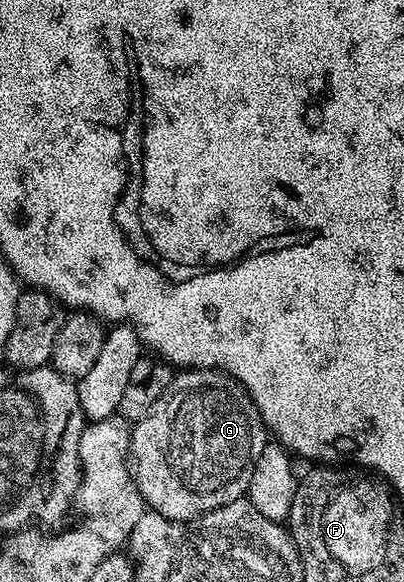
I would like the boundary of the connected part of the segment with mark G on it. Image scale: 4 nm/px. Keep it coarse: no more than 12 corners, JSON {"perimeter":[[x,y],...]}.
{"perimeter":[[182,370],[133,425],[149,511],[247,495],[268,429],[239,380]]}

